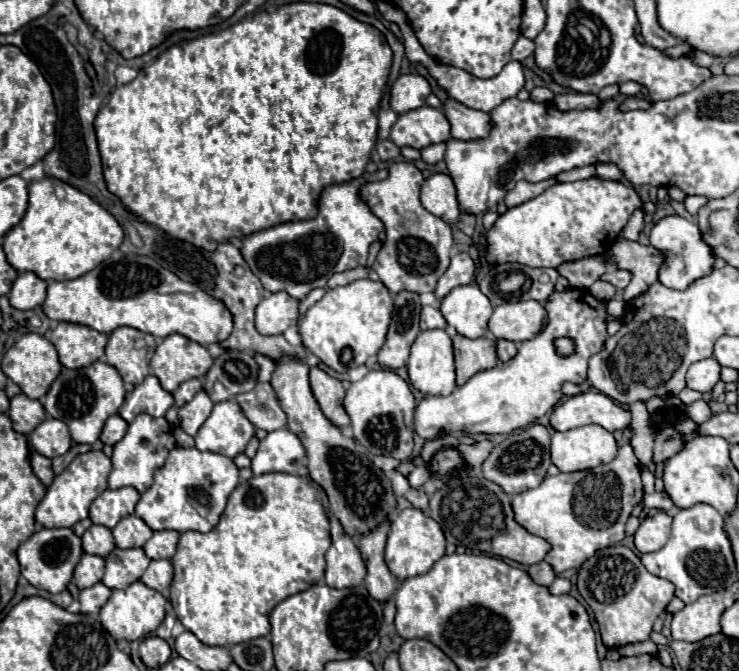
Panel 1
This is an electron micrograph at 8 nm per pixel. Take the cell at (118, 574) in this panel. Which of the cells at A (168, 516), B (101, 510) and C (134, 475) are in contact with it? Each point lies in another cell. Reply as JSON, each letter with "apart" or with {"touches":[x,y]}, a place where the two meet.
{"A":"apart","B":"apart","C":"apart"}

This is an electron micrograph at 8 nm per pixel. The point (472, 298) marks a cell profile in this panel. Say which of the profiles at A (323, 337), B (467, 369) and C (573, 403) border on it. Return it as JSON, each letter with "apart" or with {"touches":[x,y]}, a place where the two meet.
{"A":"apart","B":{"touches":[468,337]},"C":"apart"}

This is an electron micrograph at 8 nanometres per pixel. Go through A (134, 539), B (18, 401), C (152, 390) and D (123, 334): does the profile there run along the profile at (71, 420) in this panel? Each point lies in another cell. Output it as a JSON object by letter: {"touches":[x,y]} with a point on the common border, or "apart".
{"A":"apart","B":{"touches":[43,407]},"C":{"touches":[123,400]},"D":{"touches":[117,372]}}

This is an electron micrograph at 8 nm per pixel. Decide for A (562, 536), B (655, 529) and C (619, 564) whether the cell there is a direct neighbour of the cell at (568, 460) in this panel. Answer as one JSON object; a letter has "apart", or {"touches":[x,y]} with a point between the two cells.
{"A":{"touches":[593,467]},"B":"apart","C":"apart"}

